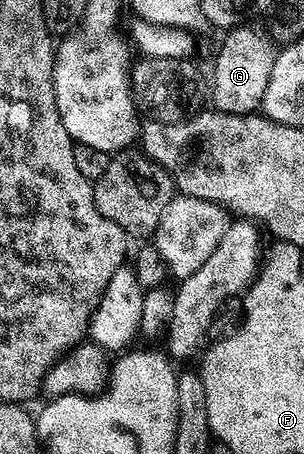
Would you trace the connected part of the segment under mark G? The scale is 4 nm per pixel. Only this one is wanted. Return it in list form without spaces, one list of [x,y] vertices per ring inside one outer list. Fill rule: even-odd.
[[[239,23],[225,34],[222,46],[214,57],[214,105],[220,113],[253,113],[261,106],[264,91],[268,91],[268,79],[272,79],[272,67],[276,45],[269,32],[253,29],[247,23]]]

